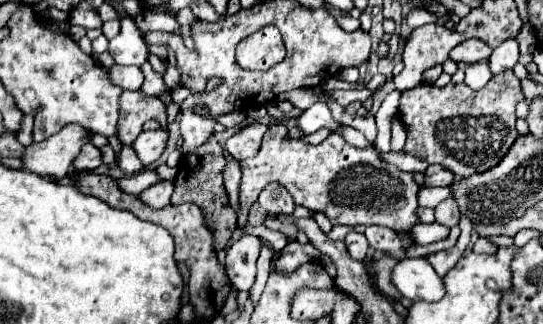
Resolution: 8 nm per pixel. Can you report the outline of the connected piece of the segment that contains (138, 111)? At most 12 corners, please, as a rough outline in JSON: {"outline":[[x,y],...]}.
{"outline":[[141,90],[123,92],[119,140],[131,144],[147,120],[161,126],[167,106]]}

